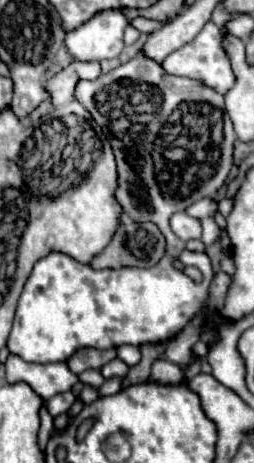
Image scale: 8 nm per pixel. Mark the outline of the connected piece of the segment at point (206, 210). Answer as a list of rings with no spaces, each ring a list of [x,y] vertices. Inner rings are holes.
[[[199,200],[187,210],[187,214],[195,218],[205,218],[205,216],[213,216],[215,210],[217,210],[217,204],[213,200]]]

